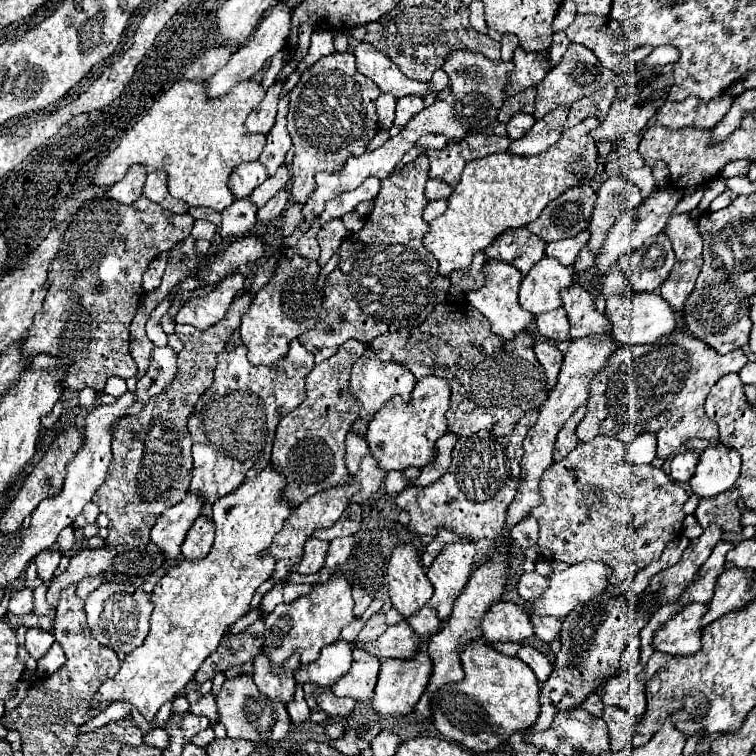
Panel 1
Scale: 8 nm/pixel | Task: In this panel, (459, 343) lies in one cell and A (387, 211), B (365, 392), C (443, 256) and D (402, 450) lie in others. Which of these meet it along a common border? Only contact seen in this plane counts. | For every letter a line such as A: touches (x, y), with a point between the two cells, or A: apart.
A: touches (408, 327)
B: touches (393, 361)
C: apart
D: touches (450, 393)

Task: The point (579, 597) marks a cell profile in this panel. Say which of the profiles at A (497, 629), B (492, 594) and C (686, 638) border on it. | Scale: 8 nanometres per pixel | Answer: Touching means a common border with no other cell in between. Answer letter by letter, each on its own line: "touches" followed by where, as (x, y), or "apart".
A: touches (524, 610)
B: apart
C: apart

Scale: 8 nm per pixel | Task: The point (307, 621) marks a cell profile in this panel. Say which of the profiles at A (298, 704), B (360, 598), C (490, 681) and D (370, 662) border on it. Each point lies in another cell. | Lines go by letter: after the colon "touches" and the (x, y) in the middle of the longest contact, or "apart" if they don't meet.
A: apart
B: touches (354, 602)
C: apart
D: apart

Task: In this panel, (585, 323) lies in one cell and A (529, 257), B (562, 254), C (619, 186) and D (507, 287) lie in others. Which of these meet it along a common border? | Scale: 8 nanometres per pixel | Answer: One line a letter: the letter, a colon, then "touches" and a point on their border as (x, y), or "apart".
A: apart
B: apart
C: apart
D: apart

